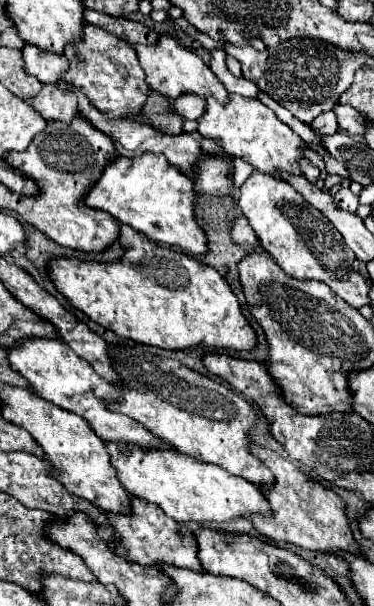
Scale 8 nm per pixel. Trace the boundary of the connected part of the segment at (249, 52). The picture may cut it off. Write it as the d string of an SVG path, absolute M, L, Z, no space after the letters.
M226 44L224 52L234 56L242 64L242 74L248 80L258 82L270 70L270 54L268 52L258 52L252 46L234 46L234 44Z

